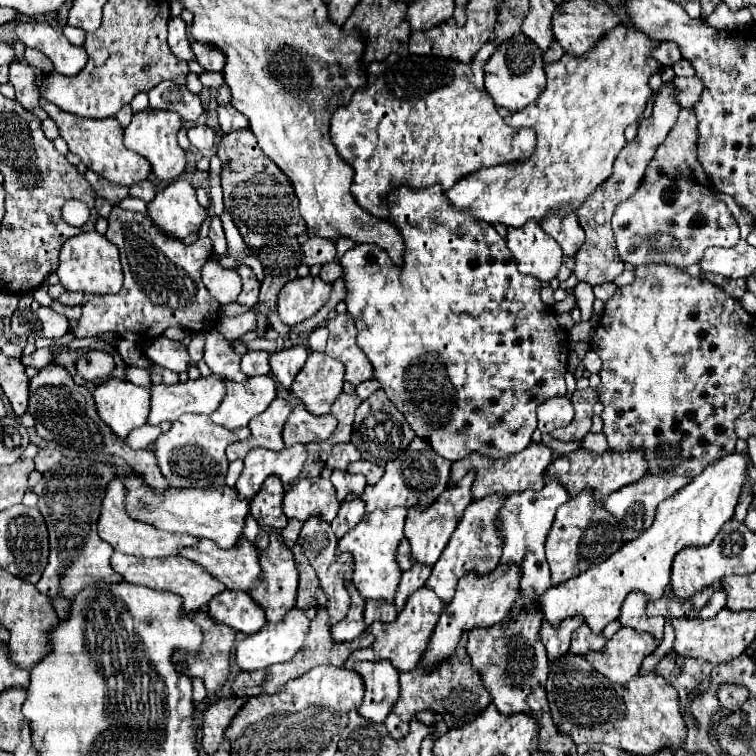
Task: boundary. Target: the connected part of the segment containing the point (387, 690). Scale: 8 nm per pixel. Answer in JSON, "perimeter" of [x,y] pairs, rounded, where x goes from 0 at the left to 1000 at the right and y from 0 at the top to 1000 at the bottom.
{"perimeter":[[[474,874],[468,888],[479,896],[484,911],[474,946],[487,954],[505,956],[529,922],[529,890],[516,880],[516,874]]]}

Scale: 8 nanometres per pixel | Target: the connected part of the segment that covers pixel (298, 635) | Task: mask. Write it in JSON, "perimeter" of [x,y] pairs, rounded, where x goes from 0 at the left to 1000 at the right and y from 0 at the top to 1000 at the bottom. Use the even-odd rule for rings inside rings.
{"perimeter":[[[397,806],[381,808],[376,821],[370,821],[370,824],[352,824],[341,837],[336,837],[331,843],[323,843],[312,853],[315,882],[323,885],[323,888],[336,888],[336,885],[352,885],[362,877],[384,874],[397,861],[397,856],[402,853],[402,845],[407,840],[407,827],[410,827],[410,819]]]}

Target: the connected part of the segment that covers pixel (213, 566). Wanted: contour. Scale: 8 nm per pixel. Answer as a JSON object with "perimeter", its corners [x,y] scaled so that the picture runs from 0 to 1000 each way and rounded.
{"perimeter":[[[265,710],[259,721],[243,726],[238,734],[275,753],[299,779],[331,782],[344,771],[347,750],[341,745],[341,729],[325,710],[317,710],[312,726],[291,726],[283,716]]]}

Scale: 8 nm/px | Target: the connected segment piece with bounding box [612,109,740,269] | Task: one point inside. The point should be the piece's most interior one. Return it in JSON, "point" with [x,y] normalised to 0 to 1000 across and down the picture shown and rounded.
{"point":[890,288]}

